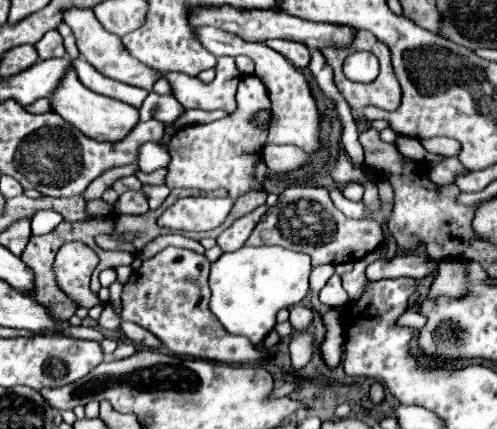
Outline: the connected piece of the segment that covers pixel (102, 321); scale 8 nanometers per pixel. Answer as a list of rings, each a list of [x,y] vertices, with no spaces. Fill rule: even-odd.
[[[106,305],[106,307],[104,307],[104,311],[102,311],[100,319],[98,319],[98,327],[102,327],[102,329],[110,329],[110,331],[120,327],[120,317],[112,311],[112,307],[110,307],[110,305]]]

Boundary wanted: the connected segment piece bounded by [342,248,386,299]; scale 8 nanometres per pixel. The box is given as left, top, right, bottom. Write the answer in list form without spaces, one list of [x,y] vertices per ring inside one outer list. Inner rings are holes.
[[[379,248],[366,255],[364,259],[356,261],[356,263],[354,263],[354,269],[342,275],[342,287],[344,287],[344,291],[348,293],[350,299],[356,299],[356,295],[360,295],[360,291],[364,291],[364,283],[368,281],[368,279],[366,279],[366,273],[364,273],[366,267],[368,267],[372,261],[385,259],[385,256],[386,251]]]

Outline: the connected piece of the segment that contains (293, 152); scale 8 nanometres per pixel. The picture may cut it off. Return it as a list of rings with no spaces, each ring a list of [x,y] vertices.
[[[264,145],[262,159],[268,165],[268,173],[284,173],[292,171],[308,161],[308,155],[292,145]]]

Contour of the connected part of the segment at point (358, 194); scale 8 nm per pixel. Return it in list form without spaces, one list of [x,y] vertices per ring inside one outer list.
[[[348,183],[348,185],[342,189],[342,193],[344,193],[344,197],[348,197],[348,199],[352,199],[352,201],[360,201],[363,198],[364,188],[362,185],[358,185],[358,183]]]

